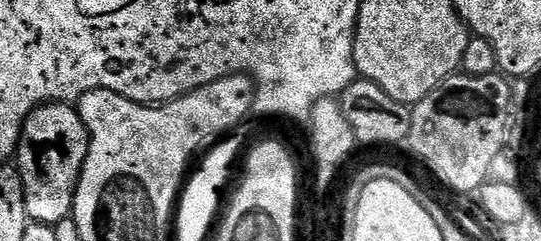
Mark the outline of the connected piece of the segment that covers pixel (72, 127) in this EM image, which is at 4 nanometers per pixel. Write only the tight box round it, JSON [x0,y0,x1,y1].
[16,102,90,224]

